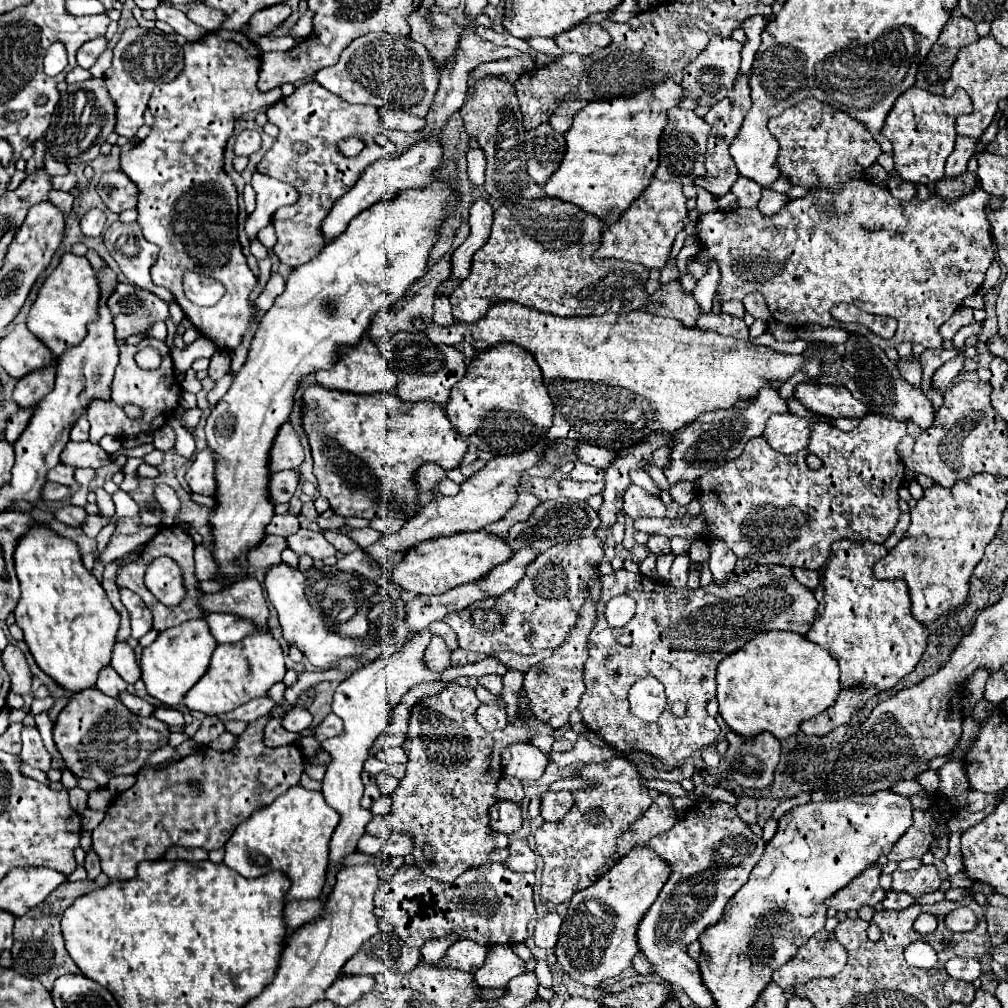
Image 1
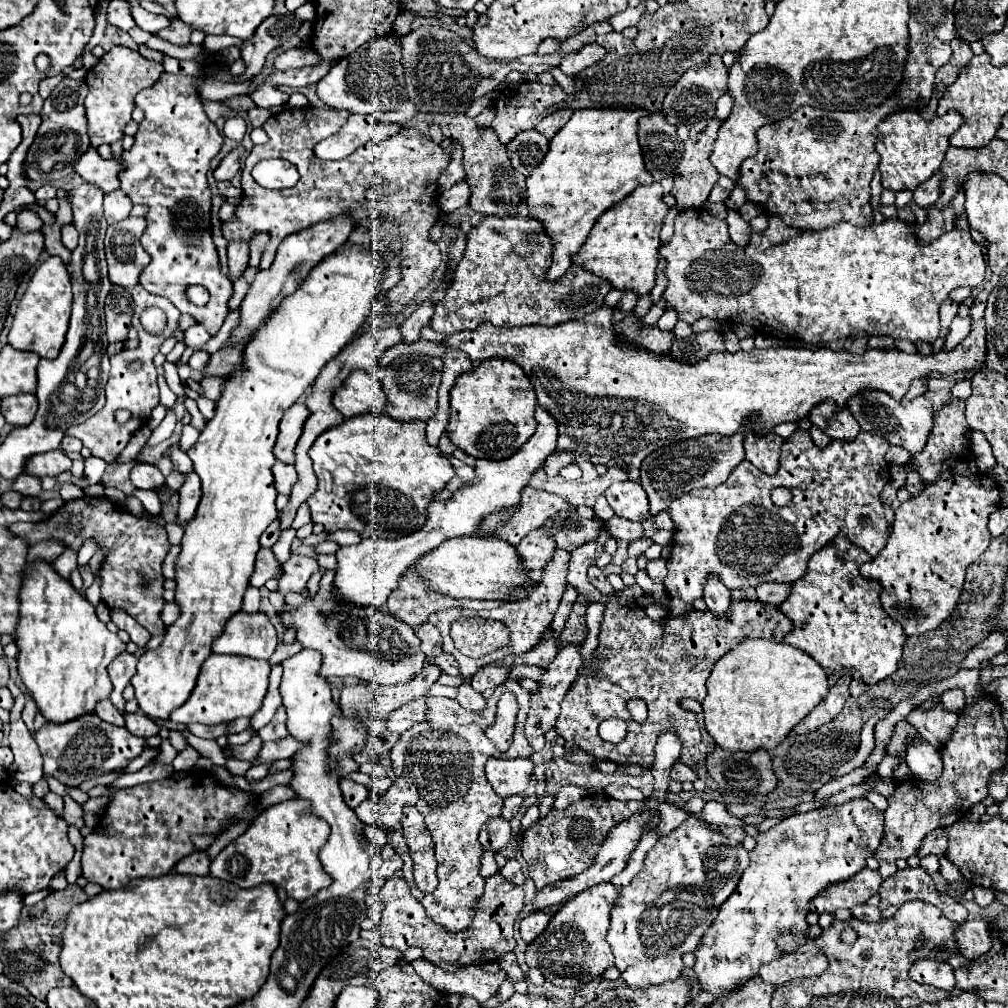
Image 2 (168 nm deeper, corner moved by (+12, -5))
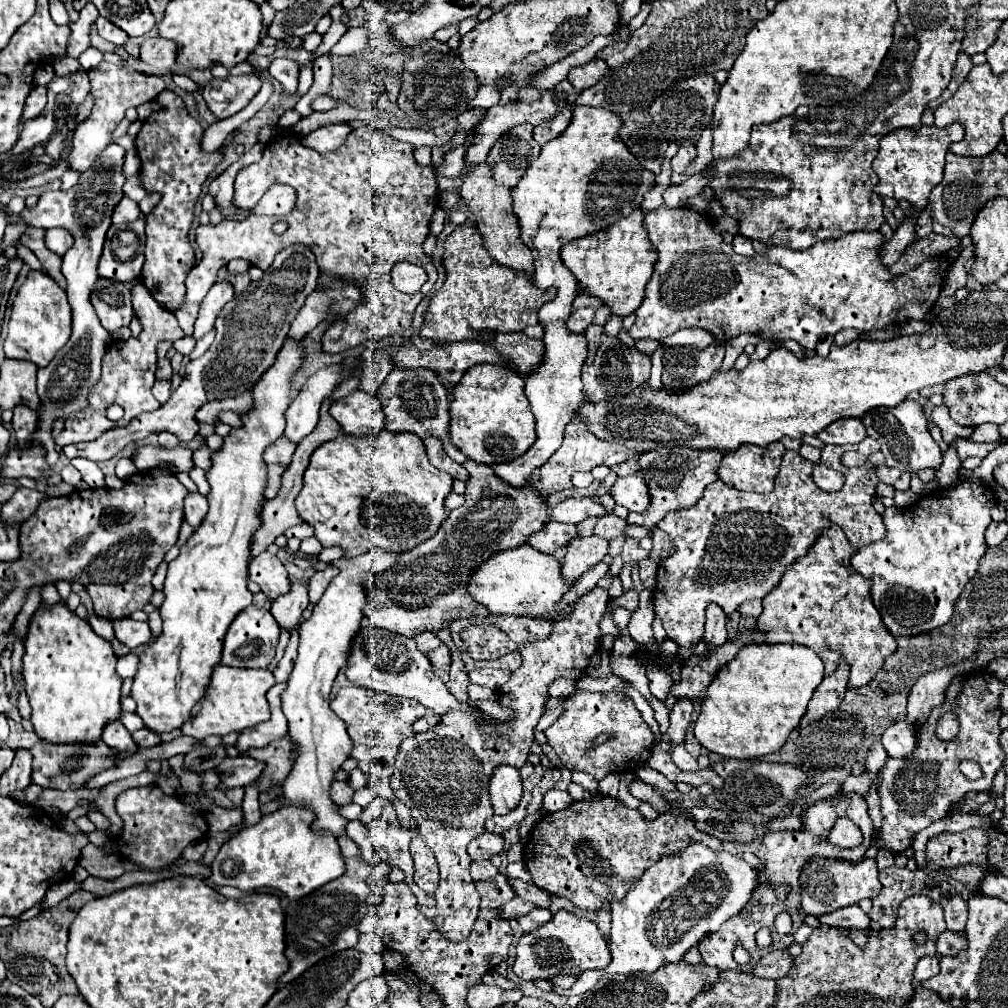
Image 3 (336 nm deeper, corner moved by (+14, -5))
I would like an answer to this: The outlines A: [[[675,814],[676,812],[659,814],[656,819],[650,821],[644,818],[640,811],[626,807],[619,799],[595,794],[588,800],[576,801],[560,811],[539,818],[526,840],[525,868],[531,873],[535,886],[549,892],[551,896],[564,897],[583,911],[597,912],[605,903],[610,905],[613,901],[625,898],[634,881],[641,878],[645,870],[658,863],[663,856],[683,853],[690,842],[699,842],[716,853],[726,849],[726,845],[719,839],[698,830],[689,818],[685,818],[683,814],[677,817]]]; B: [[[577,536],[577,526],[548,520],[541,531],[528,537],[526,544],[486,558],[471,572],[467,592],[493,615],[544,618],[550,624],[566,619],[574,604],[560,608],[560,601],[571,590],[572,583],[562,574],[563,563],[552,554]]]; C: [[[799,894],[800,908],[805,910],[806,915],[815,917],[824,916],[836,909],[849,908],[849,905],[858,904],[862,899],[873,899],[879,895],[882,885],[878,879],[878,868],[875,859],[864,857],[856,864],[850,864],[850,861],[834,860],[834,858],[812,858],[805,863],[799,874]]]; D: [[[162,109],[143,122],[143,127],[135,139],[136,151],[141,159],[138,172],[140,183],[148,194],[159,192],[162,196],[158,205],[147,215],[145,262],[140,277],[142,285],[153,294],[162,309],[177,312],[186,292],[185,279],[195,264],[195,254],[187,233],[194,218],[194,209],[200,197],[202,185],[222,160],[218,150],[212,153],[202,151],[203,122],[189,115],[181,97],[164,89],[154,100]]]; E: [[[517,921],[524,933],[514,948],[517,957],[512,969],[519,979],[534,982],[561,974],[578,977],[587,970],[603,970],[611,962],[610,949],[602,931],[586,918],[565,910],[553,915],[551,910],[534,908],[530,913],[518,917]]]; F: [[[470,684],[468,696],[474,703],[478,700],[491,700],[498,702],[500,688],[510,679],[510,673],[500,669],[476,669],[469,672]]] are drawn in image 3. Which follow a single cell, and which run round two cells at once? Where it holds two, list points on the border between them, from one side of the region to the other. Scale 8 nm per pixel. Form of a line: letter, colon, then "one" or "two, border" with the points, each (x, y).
A: one
B: two, border (526, 544), (528, 543), (534, 548), (551, 555)
C: one
D: one
E: two, border (552, 914), (546, 922), (524, 932)
F: two, border (470, 682), (476, 682), (498, 691)

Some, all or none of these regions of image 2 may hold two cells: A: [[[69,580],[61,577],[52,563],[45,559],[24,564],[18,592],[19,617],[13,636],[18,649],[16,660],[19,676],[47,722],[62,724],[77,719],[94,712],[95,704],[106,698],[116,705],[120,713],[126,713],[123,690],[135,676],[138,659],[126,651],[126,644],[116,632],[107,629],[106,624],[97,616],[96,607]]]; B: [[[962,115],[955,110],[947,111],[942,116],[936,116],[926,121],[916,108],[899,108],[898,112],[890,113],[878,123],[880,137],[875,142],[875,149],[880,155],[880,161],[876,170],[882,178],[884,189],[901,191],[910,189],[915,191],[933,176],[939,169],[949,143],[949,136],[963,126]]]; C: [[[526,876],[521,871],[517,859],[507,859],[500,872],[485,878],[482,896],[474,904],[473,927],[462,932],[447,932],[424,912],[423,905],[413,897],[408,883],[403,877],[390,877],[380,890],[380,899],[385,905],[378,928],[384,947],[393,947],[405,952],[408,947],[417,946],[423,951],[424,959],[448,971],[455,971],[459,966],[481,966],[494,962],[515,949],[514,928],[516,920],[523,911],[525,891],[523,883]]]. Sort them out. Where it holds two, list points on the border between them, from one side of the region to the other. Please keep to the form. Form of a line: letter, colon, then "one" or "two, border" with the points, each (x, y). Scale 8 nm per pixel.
A: two, border (125, 650), (115, 656), (107, 666), (107, 673), (111, 683), (109, 697)
B: one
C: two, border (499, 872), (513, 884), (522, 886)

